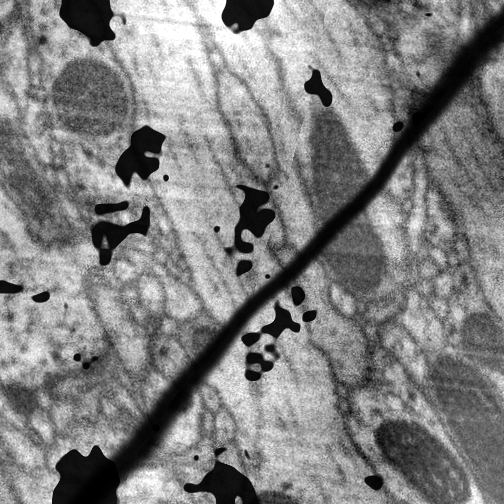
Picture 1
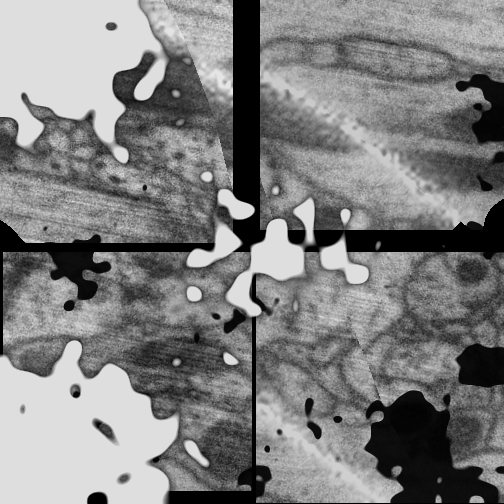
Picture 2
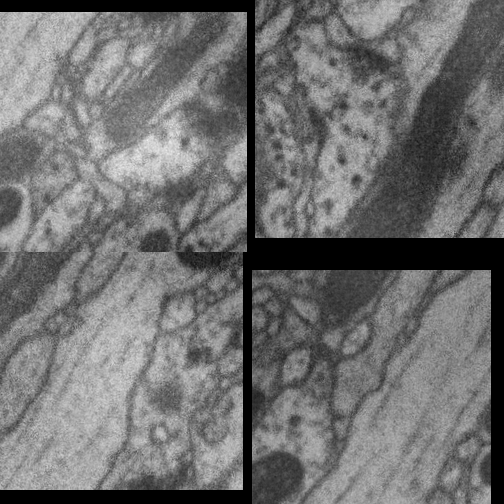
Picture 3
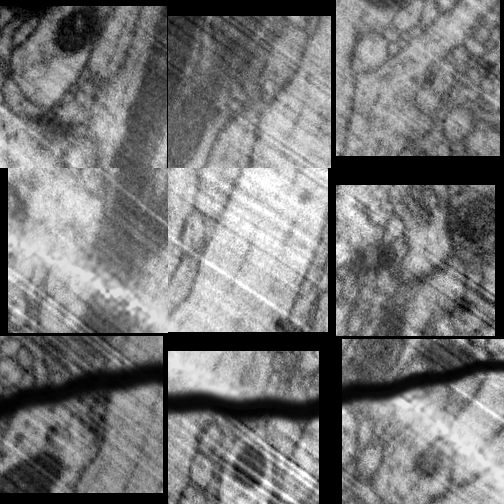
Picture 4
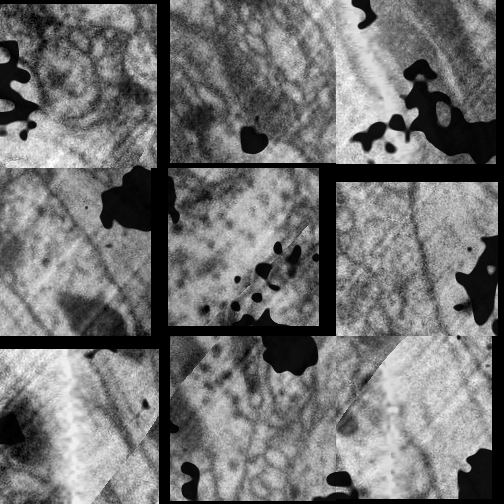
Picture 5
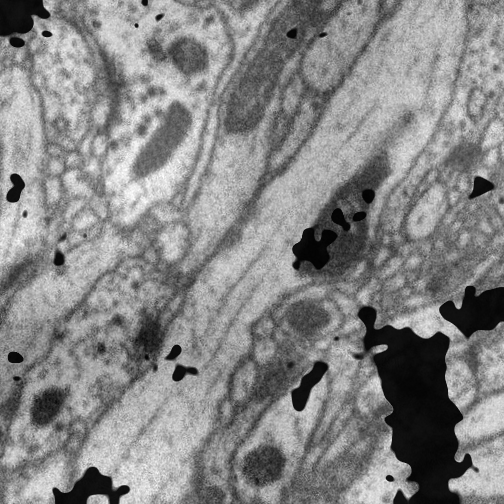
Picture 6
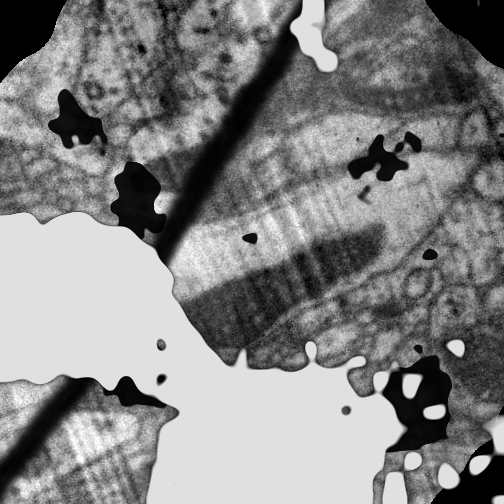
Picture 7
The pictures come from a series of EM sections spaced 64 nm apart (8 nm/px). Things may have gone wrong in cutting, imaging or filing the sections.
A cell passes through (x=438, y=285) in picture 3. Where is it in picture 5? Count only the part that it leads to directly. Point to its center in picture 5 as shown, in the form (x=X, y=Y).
(x=83, y=377)

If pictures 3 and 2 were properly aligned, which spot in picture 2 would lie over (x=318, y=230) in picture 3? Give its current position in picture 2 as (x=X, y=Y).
(x=133, y=136)

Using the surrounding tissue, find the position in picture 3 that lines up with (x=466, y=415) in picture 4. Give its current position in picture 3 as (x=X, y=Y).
(x=219, y=215)

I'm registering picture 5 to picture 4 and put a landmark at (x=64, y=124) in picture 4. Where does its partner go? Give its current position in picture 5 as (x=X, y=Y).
(x=195, y=202)

